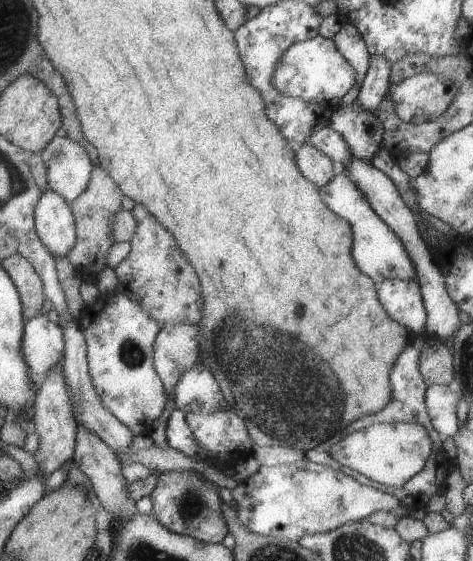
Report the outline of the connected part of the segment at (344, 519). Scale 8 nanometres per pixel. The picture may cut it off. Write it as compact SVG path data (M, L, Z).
M309 460L260 466L258 472L231 491L241 523L255 535L300 542L305 536L327 533L345 523L367 519L376 511L395 511L397 517L415 514L397 495L363 485L343 471Z

